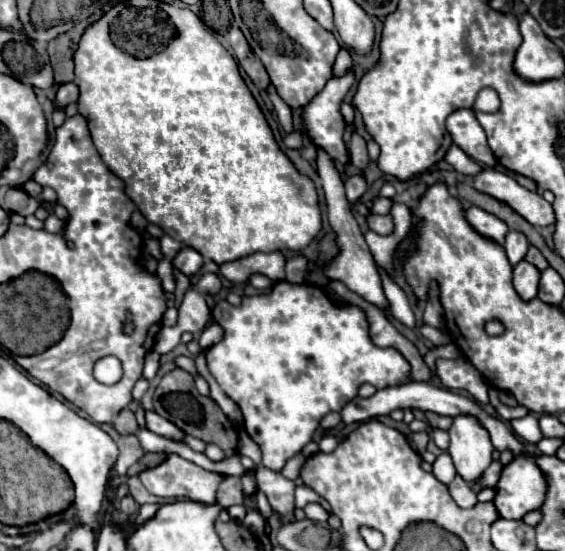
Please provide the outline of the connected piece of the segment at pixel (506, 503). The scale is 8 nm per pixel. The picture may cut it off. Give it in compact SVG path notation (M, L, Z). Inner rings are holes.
M524 450L504 466L494 504L502 518L520 520L524 514L538 510L544 504L546 492L548 484L540 466L534 462L534 456Z

